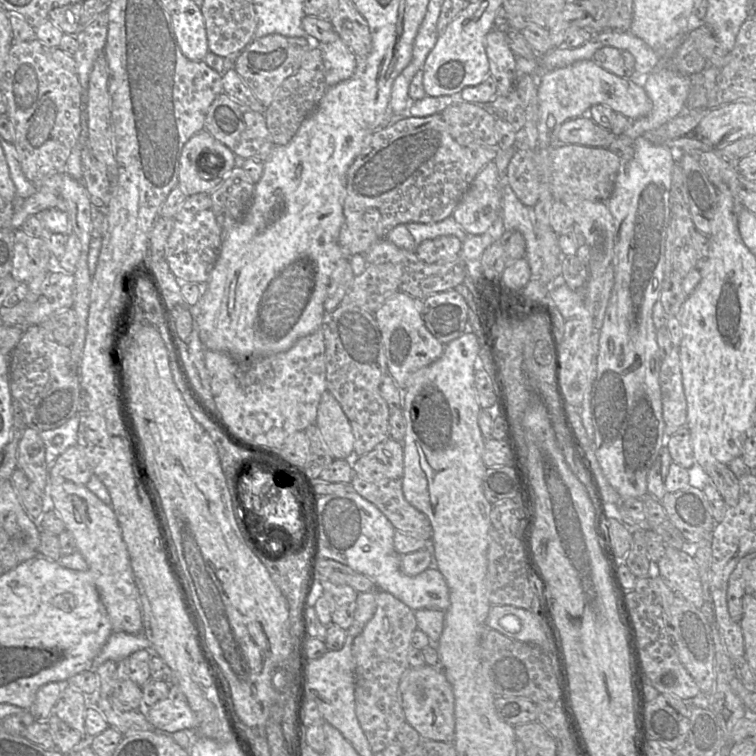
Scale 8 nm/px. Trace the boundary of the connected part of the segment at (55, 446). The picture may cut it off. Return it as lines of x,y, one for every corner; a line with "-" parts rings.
79,410
75,416
62,426
38,432
45,445
45,461
49,466
69,447
76,445
78,428

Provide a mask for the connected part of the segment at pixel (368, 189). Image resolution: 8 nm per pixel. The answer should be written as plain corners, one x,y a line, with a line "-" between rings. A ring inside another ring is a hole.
441,113
425,117
404,117
377,130
364,140
361,152
345,176
344,223
339,233
339,245
350,258
364,254
397,225
410,222
436,223
450,217
477,174
486,164
494,161
496,152
497,148
460,145
450,135
-
368,209
376,209
380,213
380,221
376,227
368,226
363,220

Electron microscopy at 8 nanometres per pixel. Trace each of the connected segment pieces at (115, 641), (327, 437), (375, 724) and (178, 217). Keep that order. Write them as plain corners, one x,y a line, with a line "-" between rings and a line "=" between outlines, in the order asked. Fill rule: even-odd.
114,631
93,660
92,670
95,671
98,665
107,660
117,662
142,649
150,650
150,642
143,633
128,634
=
328,390
322,394
315,423
334,459
352,459
355,456
351,424
=
381,589
376,590
376,611
364,626
362,632
352,642
352,653
355,661
355,711
359,723
372,752
385,749
393,740
400,726
405,722
401,704
399,684
402,675
410,668
408,652
411,647
413,632
418,628
415,611
396,598
393,594
=
208,193
188,196
174,217
174,225
168,237
164,257
170,270
180,282
205,285
210,277
223,241
223,232
212,211

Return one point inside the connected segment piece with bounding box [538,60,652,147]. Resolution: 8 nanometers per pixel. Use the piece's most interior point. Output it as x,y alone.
565,93

